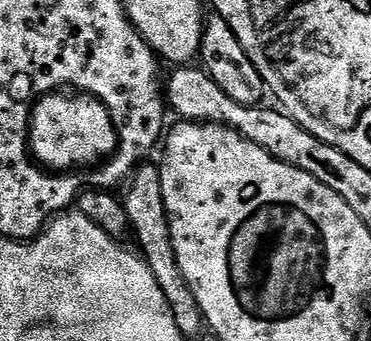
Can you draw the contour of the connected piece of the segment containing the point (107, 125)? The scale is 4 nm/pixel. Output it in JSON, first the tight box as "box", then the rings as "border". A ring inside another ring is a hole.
{"box":[29,94,117,171],"border":[[[45,94],[30,112],[29,149],[37,163],[51,171],[107,159],[117,149],[117,132],[105,105],[88,94]]]}

